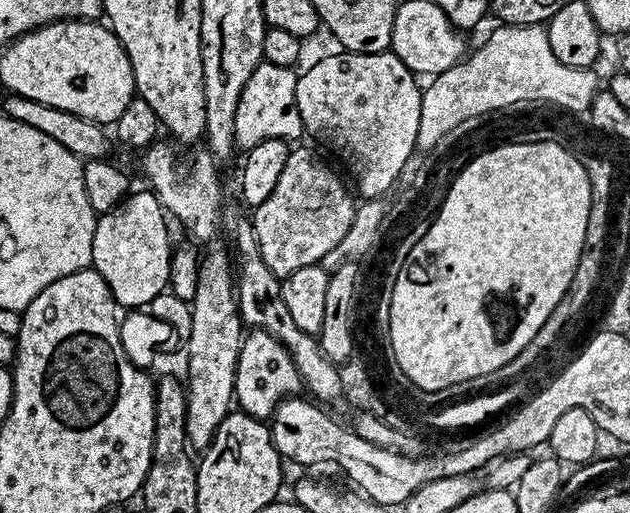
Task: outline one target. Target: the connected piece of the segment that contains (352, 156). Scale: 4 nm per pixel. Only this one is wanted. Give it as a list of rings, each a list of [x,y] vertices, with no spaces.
[[[335,51],[329,57],[316,61],[305,73],[296,79],[296,102],[298,115],[302,115],[304,132],[310,138],[321,141],[333,149],[342,160],[348,161],[356,172],[359,196],[364,199],[380,199],[384,192],[395,183],[404,169],[404,164],[417,152],[418,123],[422,111],[422,85],[417,74],[411,73],[391,51],[382,53],[350,53]]]

